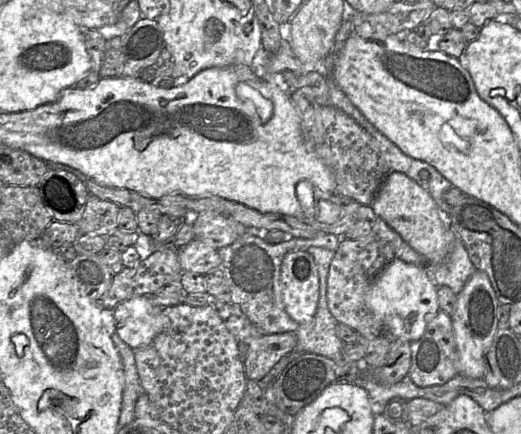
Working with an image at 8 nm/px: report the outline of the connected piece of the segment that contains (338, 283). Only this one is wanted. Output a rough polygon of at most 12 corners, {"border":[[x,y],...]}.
{"border":[[380,217],[341,238],[329,310],[368,339],[384,334],[365,296],[394,259],[424,258]]}

